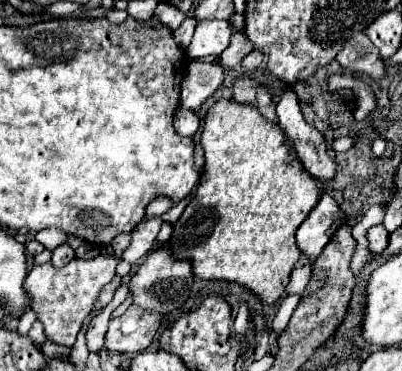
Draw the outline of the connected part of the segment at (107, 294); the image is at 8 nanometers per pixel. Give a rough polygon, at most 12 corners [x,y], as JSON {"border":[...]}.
{"border":[[115,277],[99,297],[95,309],[111,303],[121,277]]}

